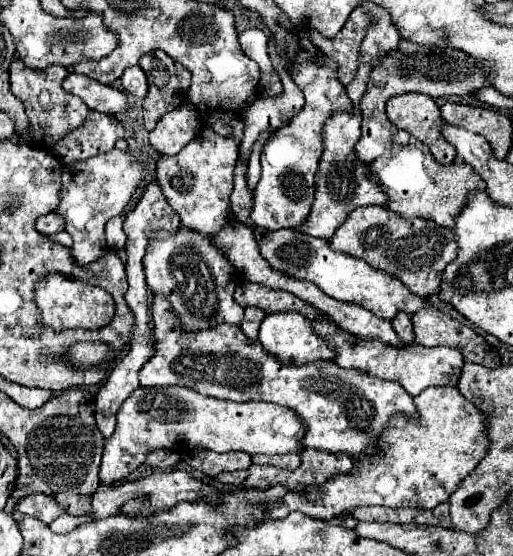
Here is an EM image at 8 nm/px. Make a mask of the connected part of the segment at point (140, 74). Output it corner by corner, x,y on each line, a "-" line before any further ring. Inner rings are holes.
140,66
128,68
128,70
122,74
120,82
122,82
122,88
124,88
128,94
134,94
134,96
140,96
140,98
144,98
144,96
148,94
146,74
144,74
144,70
142,70

